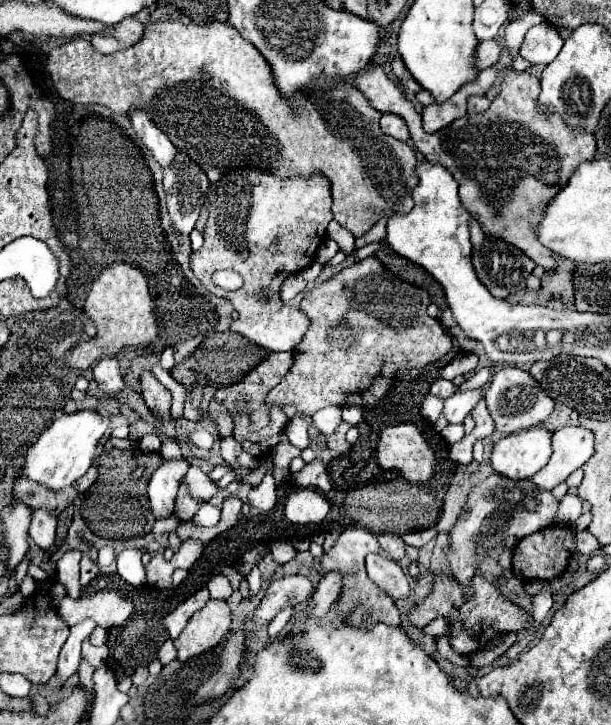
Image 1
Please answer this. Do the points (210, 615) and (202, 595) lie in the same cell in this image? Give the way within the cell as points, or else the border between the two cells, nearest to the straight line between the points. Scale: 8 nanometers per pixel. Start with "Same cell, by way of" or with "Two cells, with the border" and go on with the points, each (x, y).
Two cells, with the border (173, 640), (184, 630), (192, 615), (201, 611), (202, 607), (205, 607), (211, 598)

